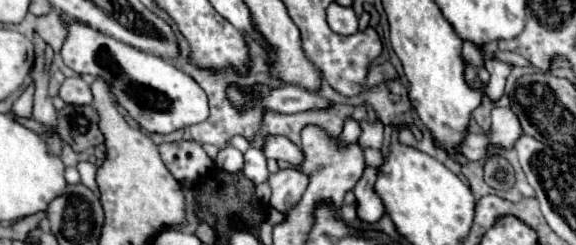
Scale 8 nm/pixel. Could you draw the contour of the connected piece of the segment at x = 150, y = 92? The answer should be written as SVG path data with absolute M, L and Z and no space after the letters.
M67 19L67 21L69 21L69 37L61 49L61 57L63 57L65 65L71 67L79 75L89 73L89 75L103 77L111 85L111 91L115 93L117 103L141 125L143 131L147 131L147 133L171 133L171 131L177 131L177 129L183 129L187 125L201 123L207 119L207 115L209 115L207 95L189 75L181 73L177 67L173 67L171 63L167 63L161 57L133 49L133 47L129 47L121 41L115 41L115 39L79 23L79 21L71 21L71 19Z

